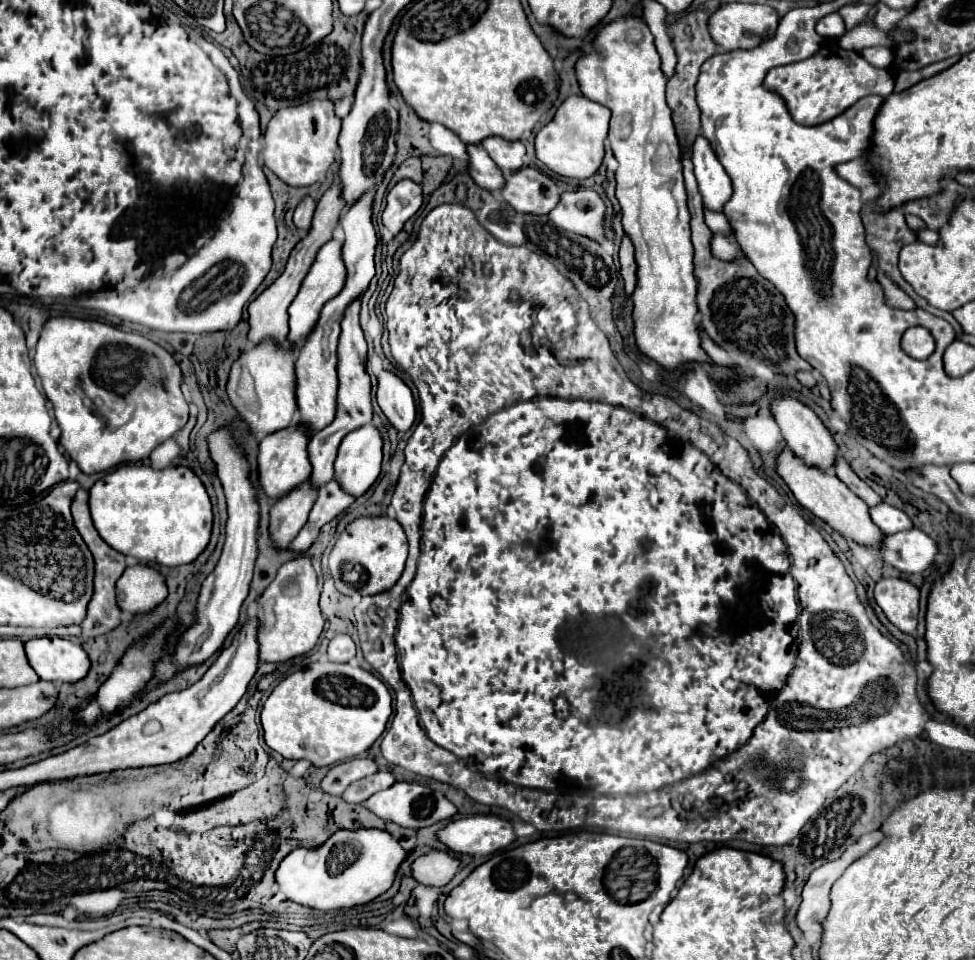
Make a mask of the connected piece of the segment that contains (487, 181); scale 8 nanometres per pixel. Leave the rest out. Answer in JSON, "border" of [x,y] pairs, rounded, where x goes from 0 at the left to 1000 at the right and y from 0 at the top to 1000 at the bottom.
{"border":[[[489,150],[479,152],[481,160],[481,183],[499,198],[512,198],[516,194],[516,179],[510,175],[510,171],[504,167],[504,163]]]}

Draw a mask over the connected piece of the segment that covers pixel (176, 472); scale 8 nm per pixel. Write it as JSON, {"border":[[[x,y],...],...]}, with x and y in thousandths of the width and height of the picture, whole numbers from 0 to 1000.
{"border":[[[147,483],[122,485],[91,510],[93,540],[104,560],[120,575],[163,590],[196,588],[212,569],[218,548],[210,506],[196,488],[159,490]]]}

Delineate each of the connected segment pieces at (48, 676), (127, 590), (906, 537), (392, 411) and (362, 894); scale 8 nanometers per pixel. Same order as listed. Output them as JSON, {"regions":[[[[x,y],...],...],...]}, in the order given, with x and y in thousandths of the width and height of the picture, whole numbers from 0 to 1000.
{"regions":[[[[52,663],[26,669],[26,681],[42,708],[79,710],[91,698],[91,685],[81,671]]],[[[149,588],[134,590],[120,604],[120,631],[132,640],[153,640],[171,623],[167,600]]],[[[936,550],[924,556],[908,558],[906,583],[928,598],[945,598],[947,594],[957,590],[961,575],[963,571],[959,563],[955,563],[943,550]]],[[[391,388],[389,390],[389,404],[387,404],[387,421],[397,433],[397,438],[403,442],[407,450],[417,450],[426,442],[426,417],[422,406],[415,402],[415,398],[401,390]]],[[[346,865],[325,883],[305,883],[294,890],[284,906],[284,921],[296,938],[317,946],[360,946],[366,942],[376,942],[397,929],[403,923],[407,906],[415,894],[417,888],[413,885],[411,875],[403,873],[397,865]]]]}

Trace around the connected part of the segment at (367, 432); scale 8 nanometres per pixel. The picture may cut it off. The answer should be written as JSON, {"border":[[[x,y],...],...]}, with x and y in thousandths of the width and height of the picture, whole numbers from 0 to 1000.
{"border":[[[383,442],[370,444],[352,456],[344,477],[344,498],[350,510],[368,519],[381,508],[391,490],[391,467],[389,448],[385,448]]]}

